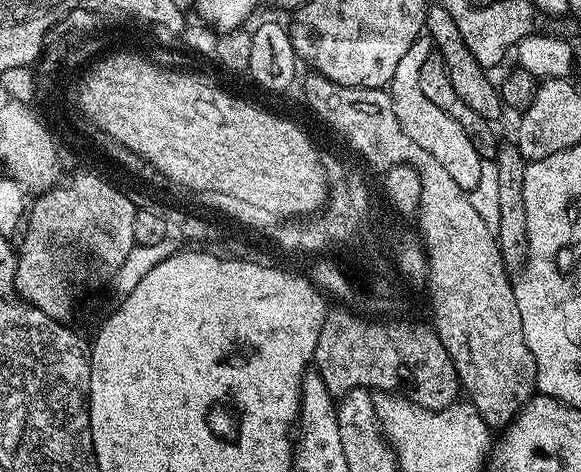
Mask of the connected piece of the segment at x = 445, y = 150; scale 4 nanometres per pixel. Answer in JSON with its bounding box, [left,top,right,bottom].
[389,33,485,193]

